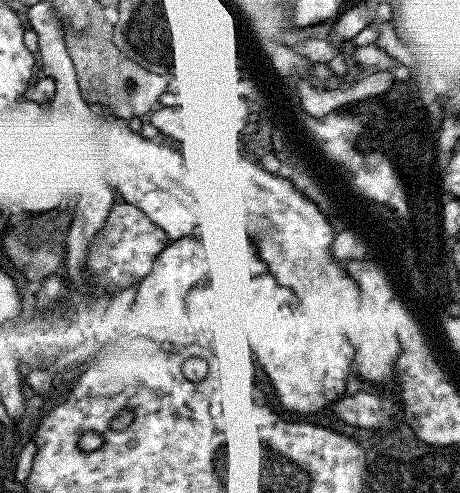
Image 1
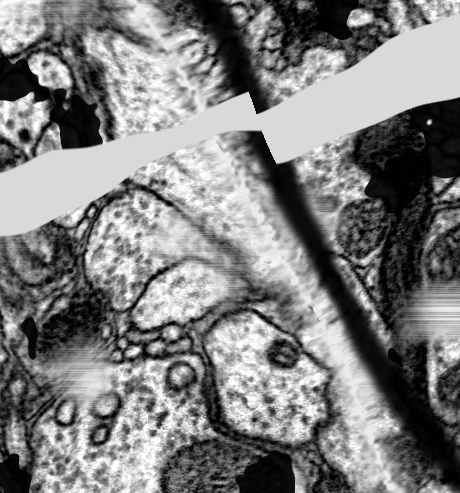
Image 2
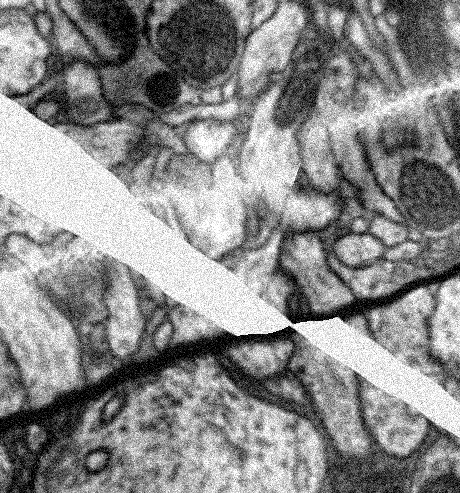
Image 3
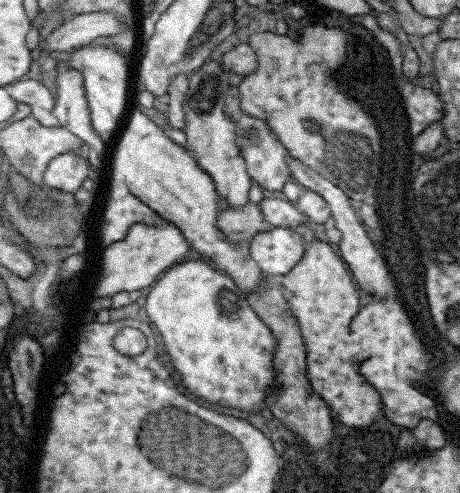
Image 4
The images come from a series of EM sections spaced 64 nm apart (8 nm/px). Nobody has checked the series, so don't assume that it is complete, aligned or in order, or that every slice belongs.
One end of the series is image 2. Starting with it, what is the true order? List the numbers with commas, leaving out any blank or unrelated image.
2, 4, 1, 3

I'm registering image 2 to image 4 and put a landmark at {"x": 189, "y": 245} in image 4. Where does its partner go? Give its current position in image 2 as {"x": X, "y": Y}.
{"x": 245, "y": 288}

